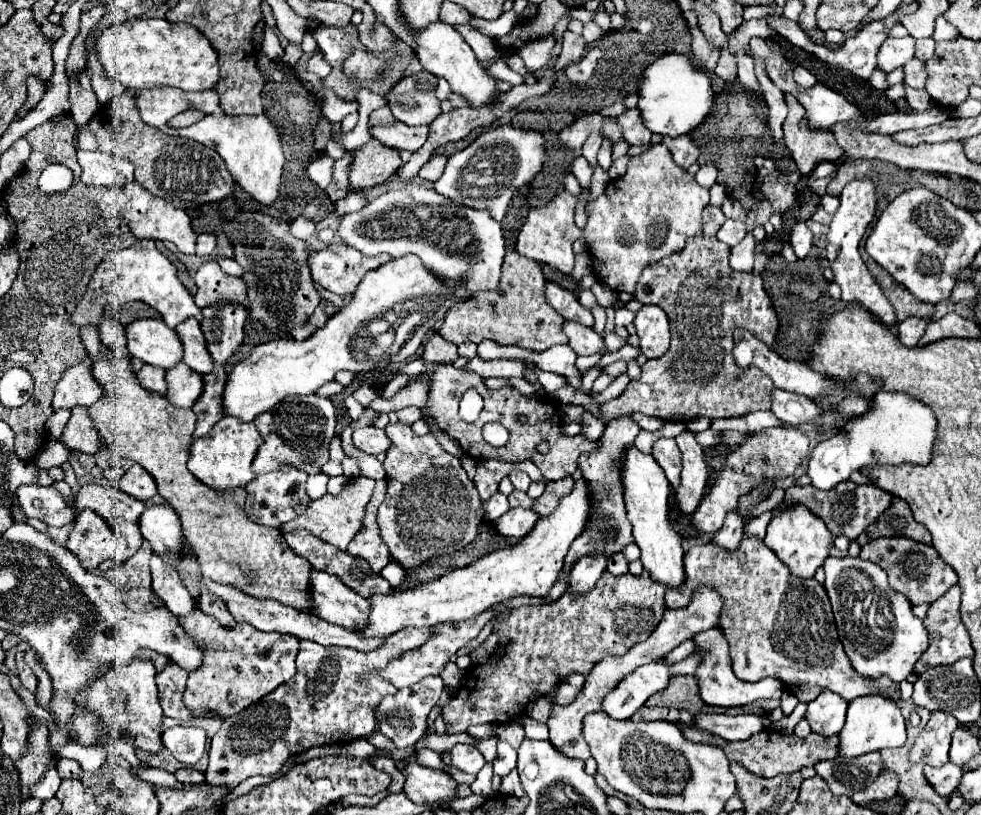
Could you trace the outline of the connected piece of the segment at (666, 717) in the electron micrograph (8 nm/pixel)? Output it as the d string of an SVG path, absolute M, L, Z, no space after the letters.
M641 707L637 713L631 717L635 723L637 721L679 721L679 709L669 709L669 707Z

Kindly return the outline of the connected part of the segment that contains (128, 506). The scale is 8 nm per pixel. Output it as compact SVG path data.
M83 485L79 495L75 497L75 509L95 511L109 523L109 527L117 535L121 535L127 541L129 553L115 561L115 569L121 569L123 563L141 547L143 537L137 521L145 511L145 505L133 497L127 497L127 493L121 493L121 489L103 485Z

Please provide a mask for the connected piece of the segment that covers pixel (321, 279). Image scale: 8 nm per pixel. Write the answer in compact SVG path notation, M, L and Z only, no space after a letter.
M329 245L309 255L309 269L313 281L323 289L337 295L349 295L357 289L367 271L373 271L387 261L391 261L389 255L365 257L353 247Z

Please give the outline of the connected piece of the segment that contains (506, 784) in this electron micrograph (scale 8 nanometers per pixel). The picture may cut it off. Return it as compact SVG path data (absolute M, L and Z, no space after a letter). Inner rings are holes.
M516 768L502 778L499 791L500 793L503 793L503 795L513 795L516 797L522 797L526 795L523 791L519 775L517 775Z

